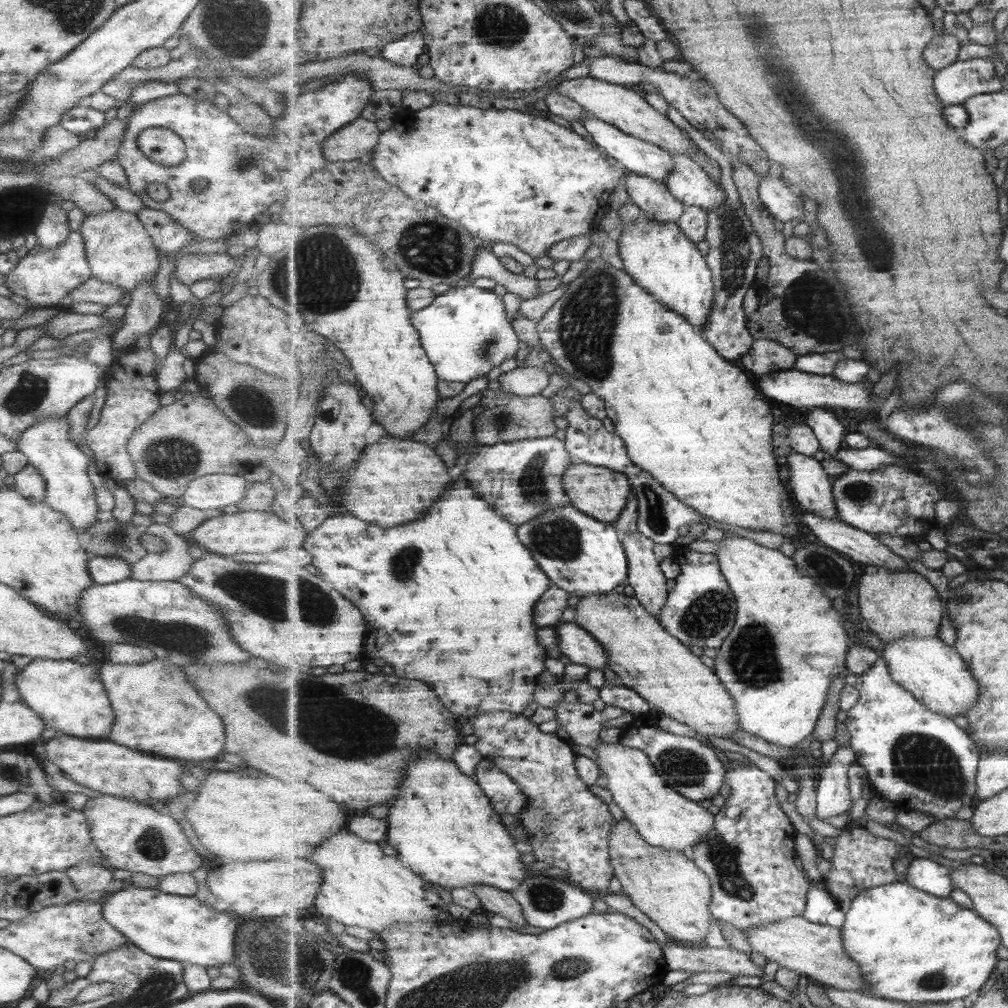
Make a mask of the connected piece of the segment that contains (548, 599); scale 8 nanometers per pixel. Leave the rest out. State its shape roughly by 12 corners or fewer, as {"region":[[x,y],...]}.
{"region":[[553,584],[535,605],[536,623],[554,627],[570,607],[569,592]]}

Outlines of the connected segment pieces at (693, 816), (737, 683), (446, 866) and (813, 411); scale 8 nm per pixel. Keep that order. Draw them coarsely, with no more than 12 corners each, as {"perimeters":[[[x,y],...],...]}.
{"perimeters":[[[594,751],[613,801],[649,844],[690,853],[716,816],[646,752]],[[715,542],[739,618],[714,658],[742,730],[796,749],[848,670],[793,557]],[[412,756],[385,844],[452,890],[531,876],[481,785]],[[833,407],[809,409],[807,423],[826,457],[838,456],[847,431]]]}

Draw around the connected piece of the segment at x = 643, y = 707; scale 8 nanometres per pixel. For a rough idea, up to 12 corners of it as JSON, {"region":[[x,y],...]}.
{"region":[[620,682],[600,688],[605,705],[639,716],[651,706]]}

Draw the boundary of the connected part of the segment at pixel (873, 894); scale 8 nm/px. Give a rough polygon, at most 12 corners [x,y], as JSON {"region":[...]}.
{"region":[[908,882],[861,891],[841,927],[873,996],[969,1001],[1002,936]]}

